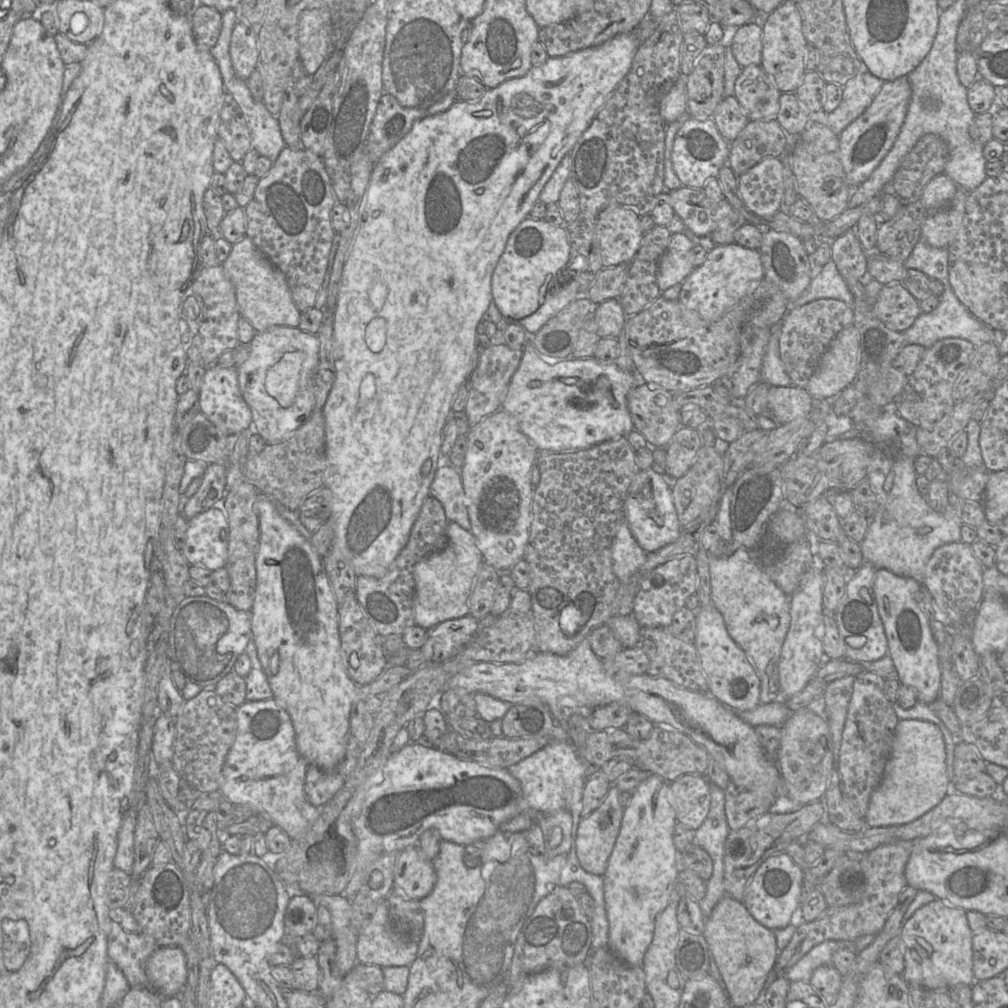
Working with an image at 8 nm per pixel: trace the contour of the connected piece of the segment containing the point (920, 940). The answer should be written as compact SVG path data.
M936 898L918 908L902 924L900 936L904 944L903 979L928 989L945 989L957 985L971 985L975 978L972 970L972 937L962 908Z

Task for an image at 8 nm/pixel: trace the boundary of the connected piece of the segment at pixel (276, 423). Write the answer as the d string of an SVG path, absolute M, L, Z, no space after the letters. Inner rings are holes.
M278 326L256 332L247 345L248 357L237 368L243 399L251 410L252 428L265 442L280 442L294 433L314 410L308 379L318 363L317 336L298 327Z

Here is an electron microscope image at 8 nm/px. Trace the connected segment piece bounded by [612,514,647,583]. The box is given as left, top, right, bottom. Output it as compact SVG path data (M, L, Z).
M622 514L612 541L612 569L620 583L627 581L639 569L646 560L646 554Z

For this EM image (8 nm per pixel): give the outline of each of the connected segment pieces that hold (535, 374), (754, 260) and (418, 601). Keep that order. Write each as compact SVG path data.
M527 341L502 408L515 416L522 432L539 450L580 451L617 437L627 437L634 429L627 397L639 381L635 372L623 371L616 363L601 363L594 357L545 362L538 356L533 344Z
M731 243L716 245L708 251L705 261L695 267L681 283L678 301L707 321L715 321L746 297L764 278L759 250Z
M448 522L447 546L414 566L415 592L413 599L415 625L428 630L444 621L469 614L468 600L483 556L475 537L456 522Z

